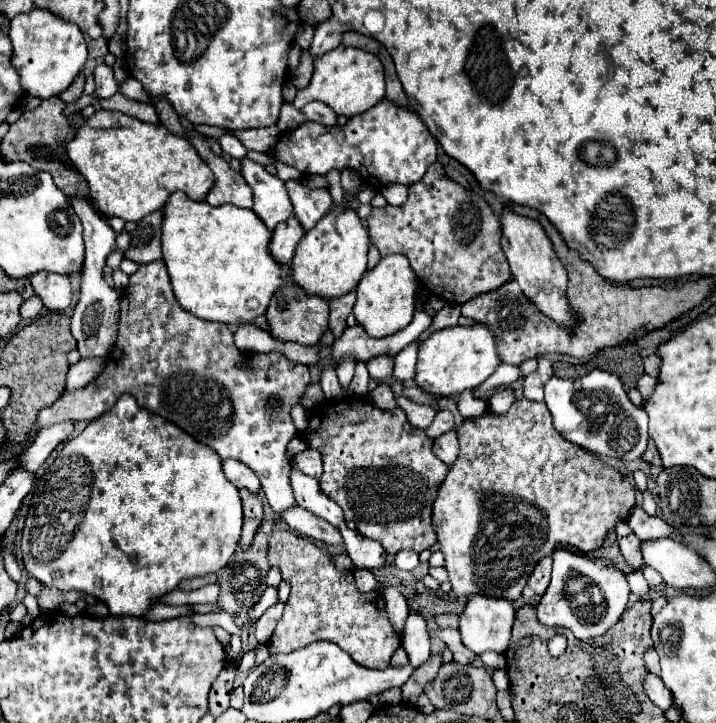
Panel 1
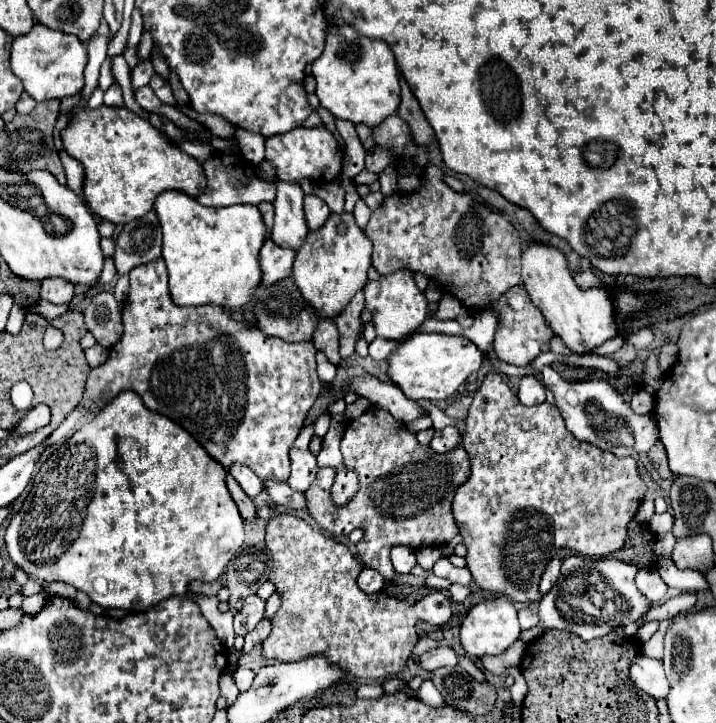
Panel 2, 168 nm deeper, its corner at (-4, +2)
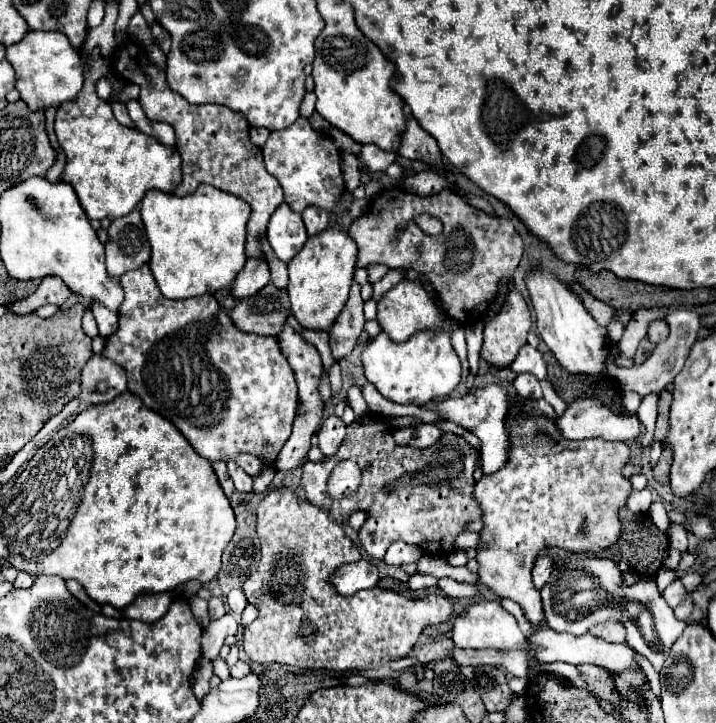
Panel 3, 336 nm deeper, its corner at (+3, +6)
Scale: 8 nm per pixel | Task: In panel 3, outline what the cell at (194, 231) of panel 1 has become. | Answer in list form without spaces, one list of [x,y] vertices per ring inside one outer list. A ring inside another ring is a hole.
[[[199,186],[195,194],[189,194],[189,196],[175,196],[175,194],[167,194],[167,192],[161,192],[161,190],[149,190],[141,202],[141,218],[145,222],[145,230],[147,230],[147,238],[151,242],[151,260],[149,260],[149,266],[153,270],[153,276],[159,284],[159,290],[165,298],[171,298],[171,300],[179,300],[179,298],[193,298],[193,296],[201,296],[201,294],[215,294],[219,290],[225,290],[233,284],[233,278],[241,272],[241,268],[245,266],[247,262],[247,254],[245,254],[245,240],[247,240],[247,220],[249,220],[249,214],[251,214],[251,208],[249,204],[245,204],[241,198],[233,196],[233,194],[227,194],[223,190],[217,190],[217,188],[211,188],[211,186]]]

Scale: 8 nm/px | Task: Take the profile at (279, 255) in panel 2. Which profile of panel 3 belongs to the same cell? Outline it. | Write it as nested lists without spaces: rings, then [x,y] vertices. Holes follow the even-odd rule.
[[[249,258],[243,266],[241,274],[233,282],[233,296],[235,298],[247,298],[253,292],[267,286],[271,280],[269,264],[265,258]]]

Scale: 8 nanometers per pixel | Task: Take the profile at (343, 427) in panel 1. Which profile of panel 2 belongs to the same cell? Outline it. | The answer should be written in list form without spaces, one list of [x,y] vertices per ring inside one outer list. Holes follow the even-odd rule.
[[[370,406],[360,418],[348,422],[348,428],[342,438],[342,456],[344,456],[344,464],[354,468],[360,476],[358,494],[350,500],[348,506],[334,508],[330,500],[330,488],[332,488],[336,470],[329,467],[320,468],[314,482],[304,492],[306,506],[312,518],[334,536],[348,536],[354,530],[354,526],[362,528],[364,536],[356,544],[360,552],[360,560],[364,562],[364,566],[378,570],[386,582],[390,582],[396,573],[390,561],[392,546],[408,546],[414,550],[424,546],[442,546],[442,544],[448,544],[458,534],[456,520],[452,518],[452,498],[456,490],[468,480],[470,462],[464,446],[456,446],[446,454],[438,454],[428,446],[420,446],[416,442],[416,436],[408,432],[408,428],[402,422],[396,422],[392,414],[388,414],[382,408]]]

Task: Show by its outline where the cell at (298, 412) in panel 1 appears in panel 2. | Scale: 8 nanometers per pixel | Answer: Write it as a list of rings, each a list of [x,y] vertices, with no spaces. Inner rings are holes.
[[[327,411],[321,412],[314,422],[315,435],[323,438],[327,433],[331,422],[331,415]]]

